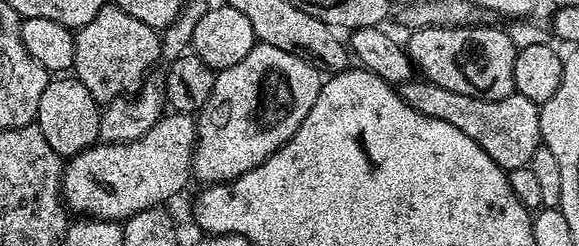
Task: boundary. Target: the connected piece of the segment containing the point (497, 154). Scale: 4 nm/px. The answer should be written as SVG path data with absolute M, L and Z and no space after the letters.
M428 80L400 83L399 93L415 112L423 112L423 116L431 116L431 120L443 120L471 136L471 140L475 140L475 144L479 144L479 148L483 148L483 152L506 172L528 166L531 156L535 156L535 148L543 144L538 103L527 100L522 94L515 92L503 100L483 100L463 92L447 92L447 88L439 88Z

